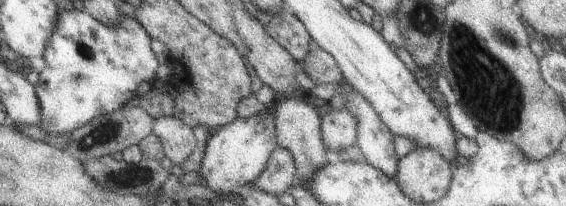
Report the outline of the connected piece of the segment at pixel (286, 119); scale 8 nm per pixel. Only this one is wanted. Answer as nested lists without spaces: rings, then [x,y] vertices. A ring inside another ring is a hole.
[[[285,97],[277,99],[270,107],[272,109],[272,115],[274,117],[274,141],[276,146],[285,148],[290,151],[292,159],[294,159],[295,173],[294,177],[297,183],[306,189],[306,181],[310,179],[310,175],[320,169],[322,165],[330,162],[342,162],[346,160],[354,160],[358,149],[353,145],[349,149],[341,151],[326,151],[324,145],[322,145],[322,139],[320,138],[320,123],[321,113],[316,112],[312,107],[308,107],[294,99],[295,97]]]

